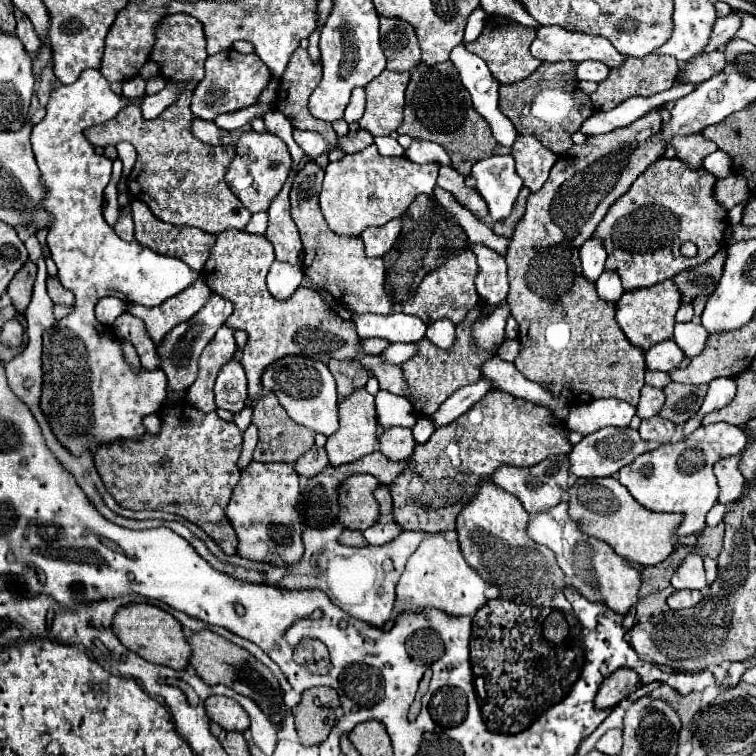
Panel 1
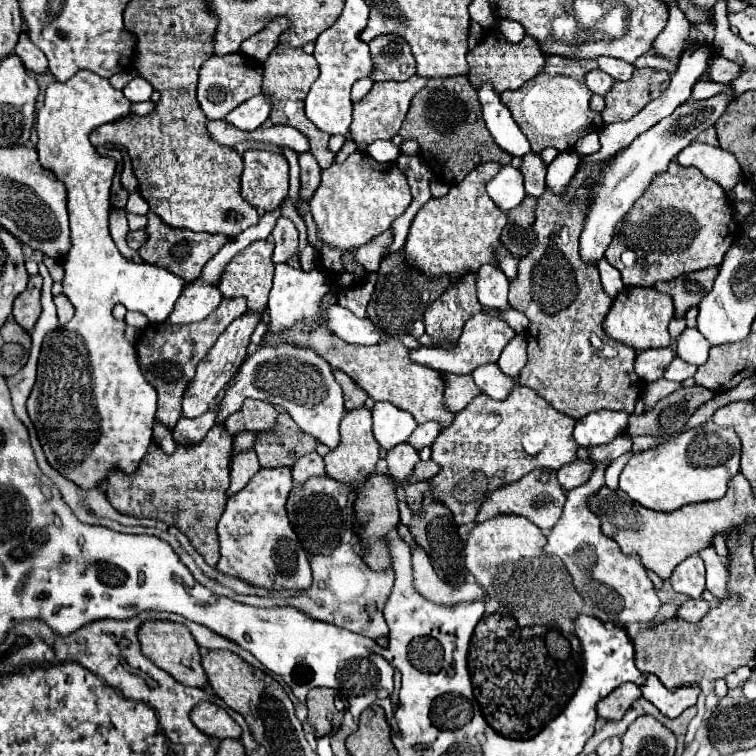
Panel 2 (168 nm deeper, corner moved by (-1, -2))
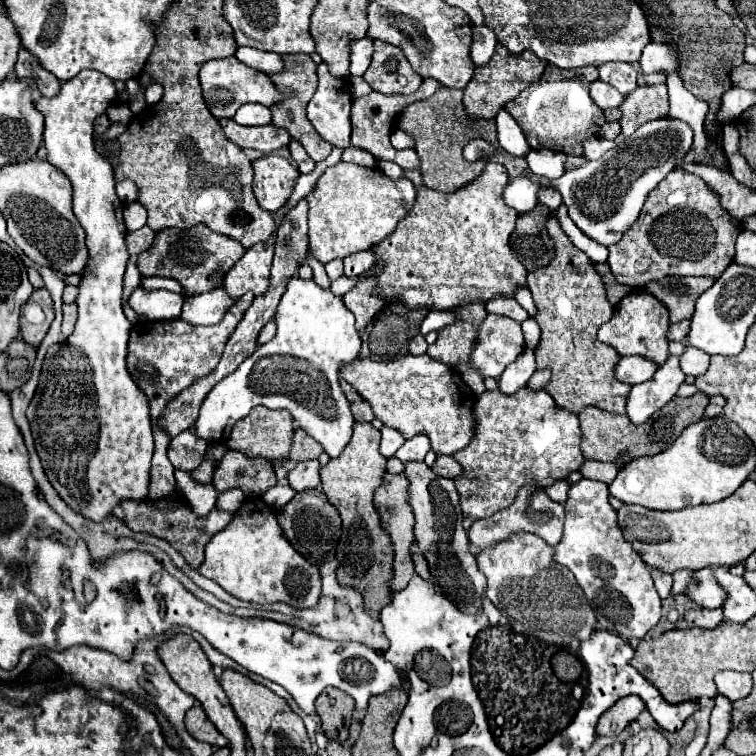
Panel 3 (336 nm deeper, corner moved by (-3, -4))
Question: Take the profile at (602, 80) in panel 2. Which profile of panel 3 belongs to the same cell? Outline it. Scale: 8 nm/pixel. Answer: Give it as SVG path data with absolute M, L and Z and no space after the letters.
M592 81L590 85L590 97L594 99L594 103L600 109L610 109L610 107L620 107L620 103L624 101L624 97L608 83L604 81Z

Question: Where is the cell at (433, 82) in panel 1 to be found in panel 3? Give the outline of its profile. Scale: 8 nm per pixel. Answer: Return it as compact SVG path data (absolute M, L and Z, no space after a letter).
M440 87L430 99L416 101L416 103L408 105L400 115L398 125L404 133L408 133L414 139L414 151L420 157L420 169L424 173L426 187L434 189L434 191L456 191L482 173L484 163L468 163L462 157L462 149L470 139L484 139L484 141L492 143L496 147L494 161L502 163L510 177L524 175L524 169L528 167L526 159L520 159L520 157L514 159L514 157L510 157L510 153L506 153L498 145L494 119L476 119L476 121L470 119L466 115L462 95L464 95L462 89Z

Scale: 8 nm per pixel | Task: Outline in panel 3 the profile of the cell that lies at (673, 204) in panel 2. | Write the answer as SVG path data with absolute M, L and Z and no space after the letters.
M678 167L674 169L674 173L670 173L670 177L666 177L666 181L662 181L662 185L658 185L658 189L650 193L638 221L634 221L634 225L622 235L618 243L608 247L608 265L620 283L634 289L640 289L650 281L660 281L670 275L708 275L718 279L734 259L734 243L740 231L742 223L722 209L718 193L710 191L708 183L702 181L702 177Z

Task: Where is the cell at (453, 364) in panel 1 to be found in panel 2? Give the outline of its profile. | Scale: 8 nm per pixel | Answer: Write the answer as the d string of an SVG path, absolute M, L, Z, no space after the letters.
M444 373L444 379L446 379L444 399L446 399L446 407L452 413L458 413L460 409L464 409L476 395L482 393L470 375Z

